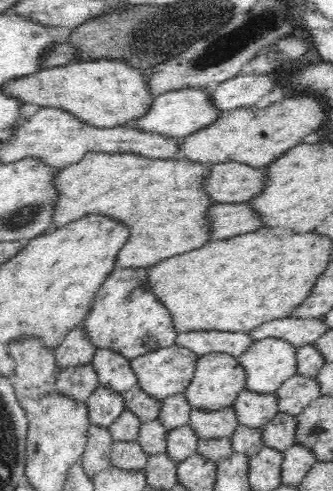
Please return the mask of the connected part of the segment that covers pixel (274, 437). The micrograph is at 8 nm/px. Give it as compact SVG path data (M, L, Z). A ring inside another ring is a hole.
M285 412L277 413L261 432L263 446L284 451L294 445L295 432L297 432L296 415Z

